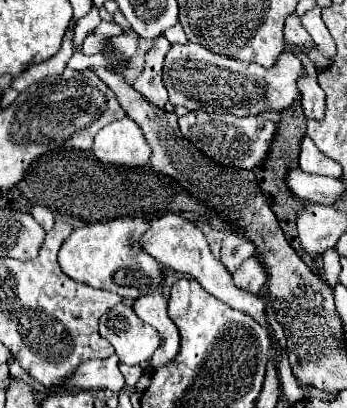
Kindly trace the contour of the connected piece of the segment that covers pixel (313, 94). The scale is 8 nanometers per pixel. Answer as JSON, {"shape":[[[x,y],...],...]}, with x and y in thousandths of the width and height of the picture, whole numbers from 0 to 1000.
{"shape":[[[853,125],[847,135],[876,154],[876,174],[888,174],[888,184],[876,184],[876,194],[865,194],[876,282],[922,297],[934,287],[934,223],[922,218],[922,208],[911,199],[911,164],[899,159],[893,140],[876,125]]]}

